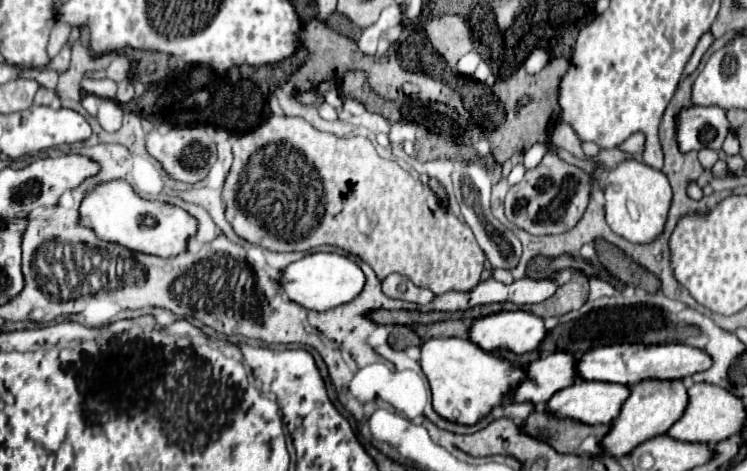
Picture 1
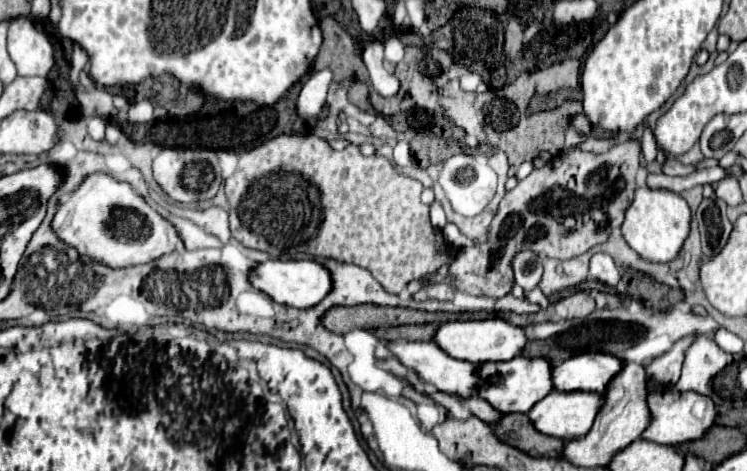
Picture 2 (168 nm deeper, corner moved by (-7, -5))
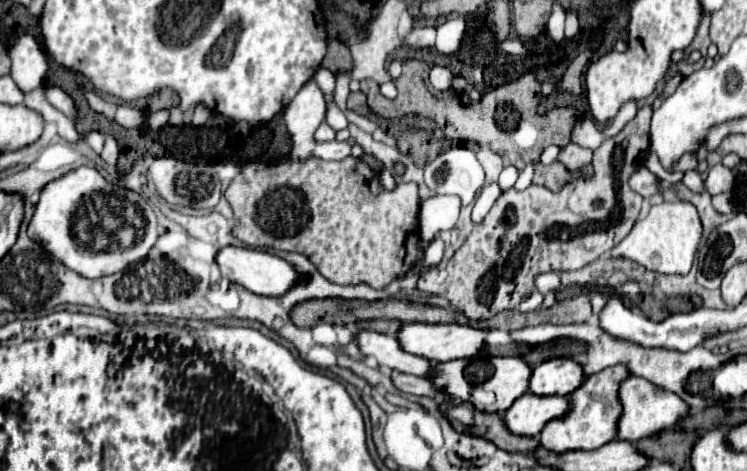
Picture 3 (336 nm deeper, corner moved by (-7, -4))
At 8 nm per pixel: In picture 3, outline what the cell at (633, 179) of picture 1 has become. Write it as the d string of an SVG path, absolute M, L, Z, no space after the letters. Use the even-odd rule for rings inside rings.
M663 201L659 205L653 205L647 213L647 217L631 229L631 233L611 249L611 257L623 257L631 259L639 265L643 265L649 271L657 273L689 273L693 267L695 253L699 249L703 237L703 225L697 215L697 209L687 201Z

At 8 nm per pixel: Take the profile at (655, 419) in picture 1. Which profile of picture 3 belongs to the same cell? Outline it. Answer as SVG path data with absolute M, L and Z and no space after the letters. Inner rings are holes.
M615 365L587 377L585 383L579 389L575 389L575 393L569 395L571 409L567 411L567 417L557 417L555 421L547 421L547 425L543 427L543 433L539 433L539 443L549 451L563 453L571 449L581 449L581 451L599 449L601 445L615 439L615 429L621 415L617 387L627 377L629 373L623 365Z

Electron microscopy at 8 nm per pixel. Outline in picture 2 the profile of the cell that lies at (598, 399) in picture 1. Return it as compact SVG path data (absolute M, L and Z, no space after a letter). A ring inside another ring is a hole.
M553 390L529 410L529 418L539 432L571 440L581 438L583 434L587 434L587 430L591 430L595 414L599 414L599 406L603 406L603 394L583 394L583 392L563 394L559 390Z

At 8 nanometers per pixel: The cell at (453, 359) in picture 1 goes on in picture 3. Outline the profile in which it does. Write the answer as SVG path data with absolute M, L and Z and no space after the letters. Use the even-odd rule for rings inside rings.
M361 329L355 337L361 353L367 359L375 359L379 367L387 367L387 369L395 369L401 373L411 373L417 377L427 377L429 369L431 369L431 361L423 359L423 357L415 357L411 353L405 353L395 337L383 335L383 333L375 333L375 331L365 331Z

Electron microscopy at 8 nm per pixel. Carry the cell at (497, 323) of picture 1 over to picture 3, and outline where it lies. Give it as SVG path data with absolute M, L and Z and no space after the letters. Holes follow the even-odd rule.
M407 323L399 327L397 341L399 347L411 355L423 357L433 363L443 363L451 359L469 359L483 349L485 331L473 329L469 325L431 325L431 323Z

